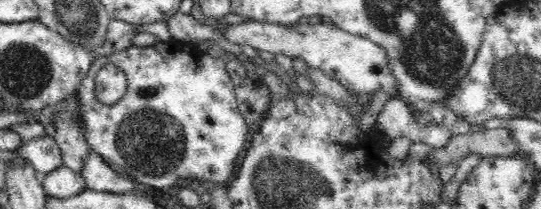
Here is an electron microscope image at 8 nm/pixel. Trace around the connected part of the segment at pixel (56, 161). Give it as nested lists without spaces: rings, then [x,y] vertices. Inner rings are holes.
[[[48,135],[38,136],[23,144],[17,155],[26,158],[31,166],[42,174],[63,166],[60,148],[57,146],[55,138]]]

